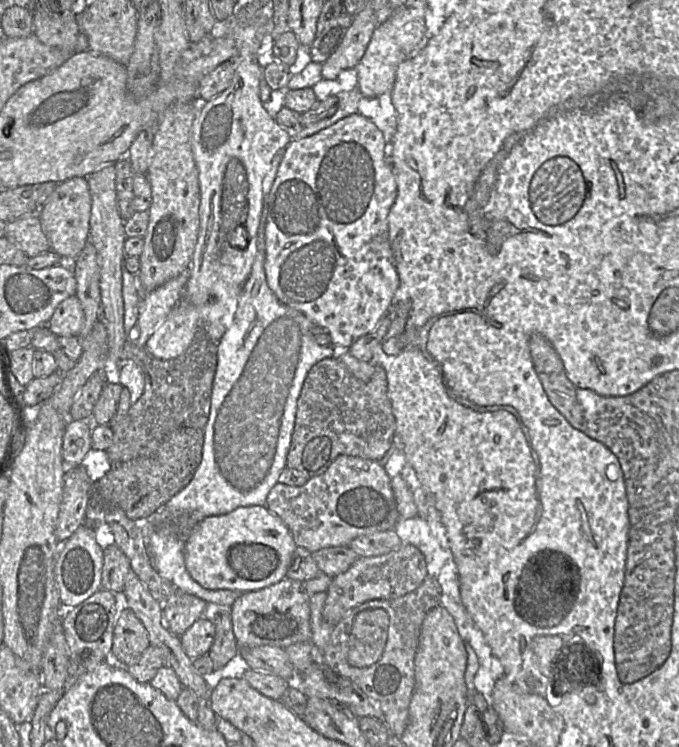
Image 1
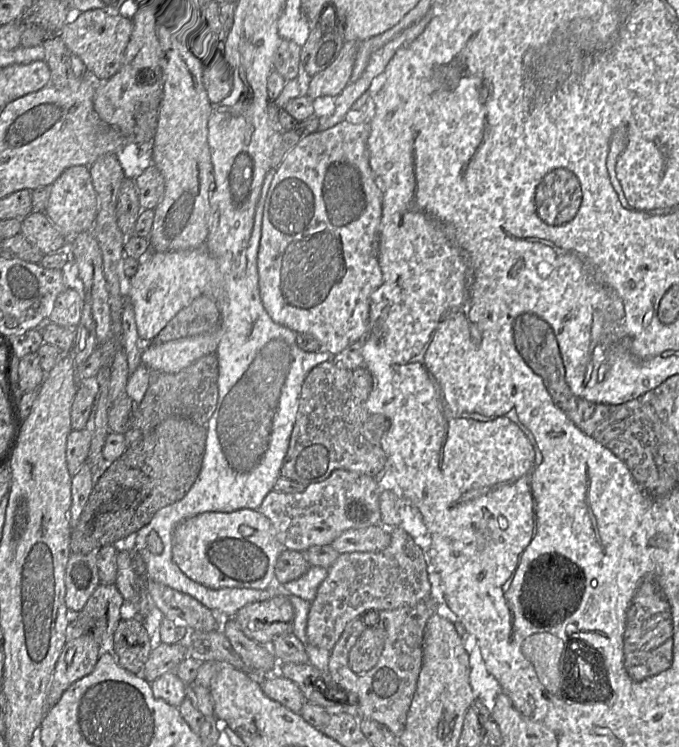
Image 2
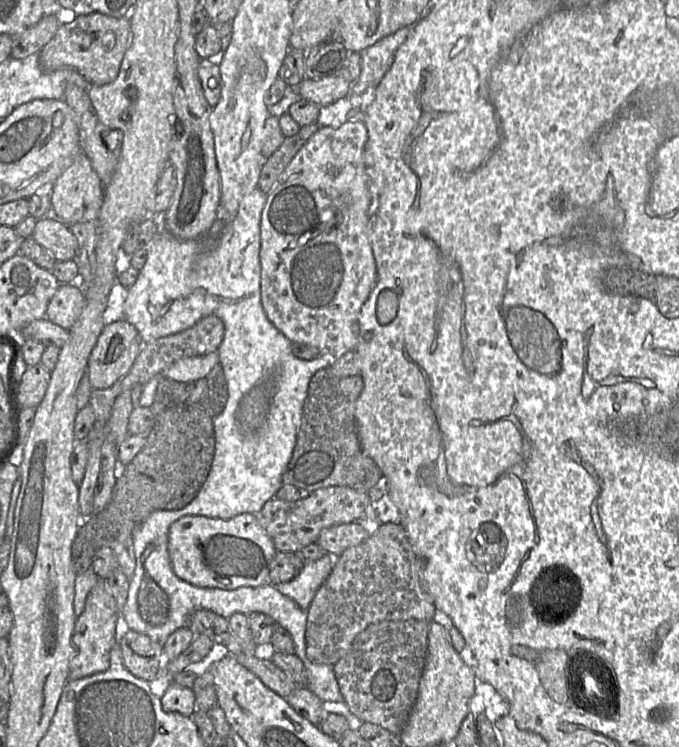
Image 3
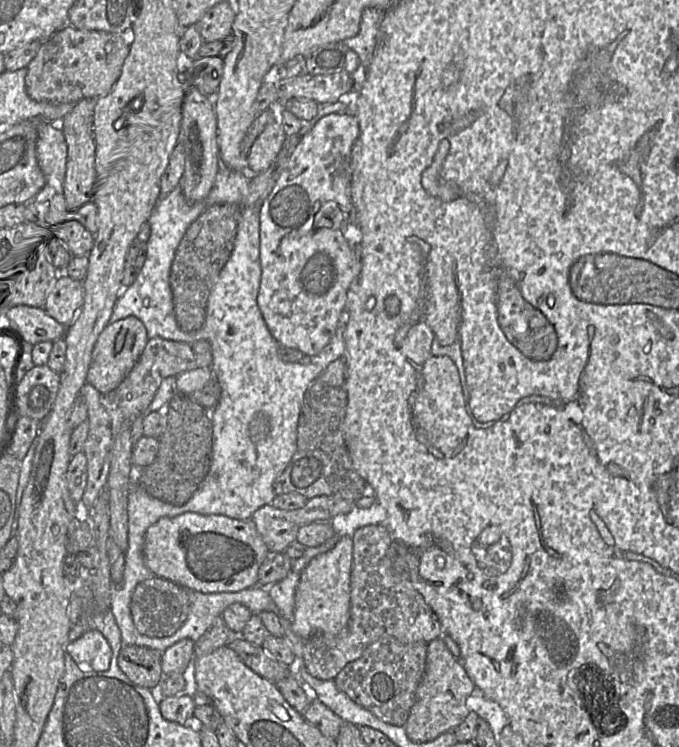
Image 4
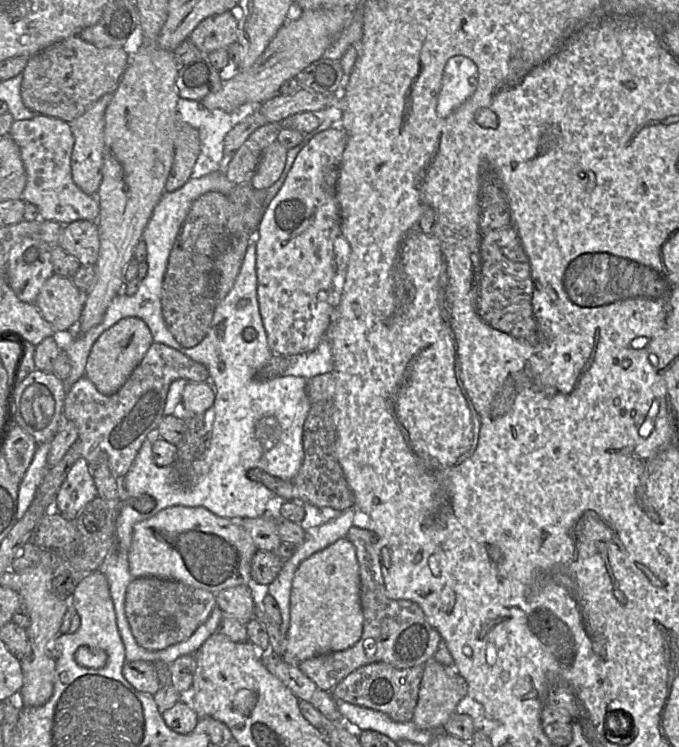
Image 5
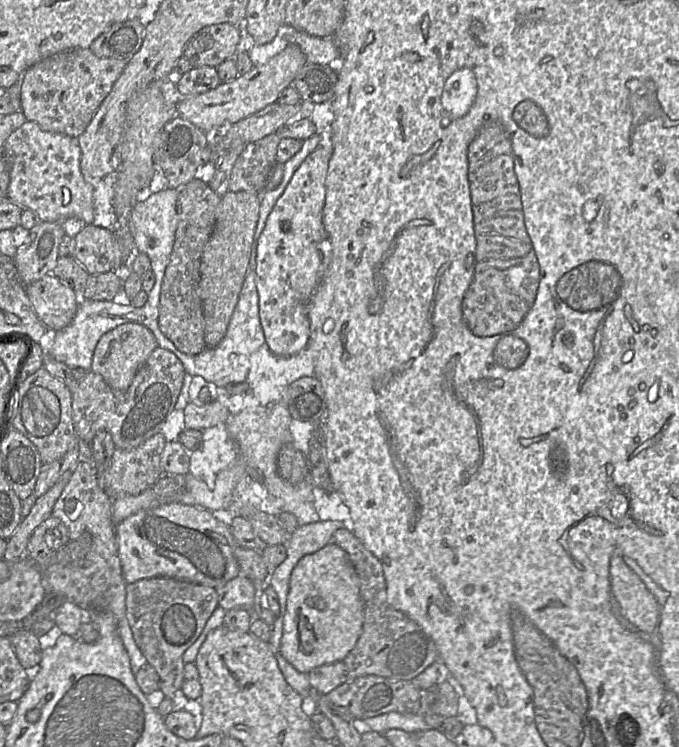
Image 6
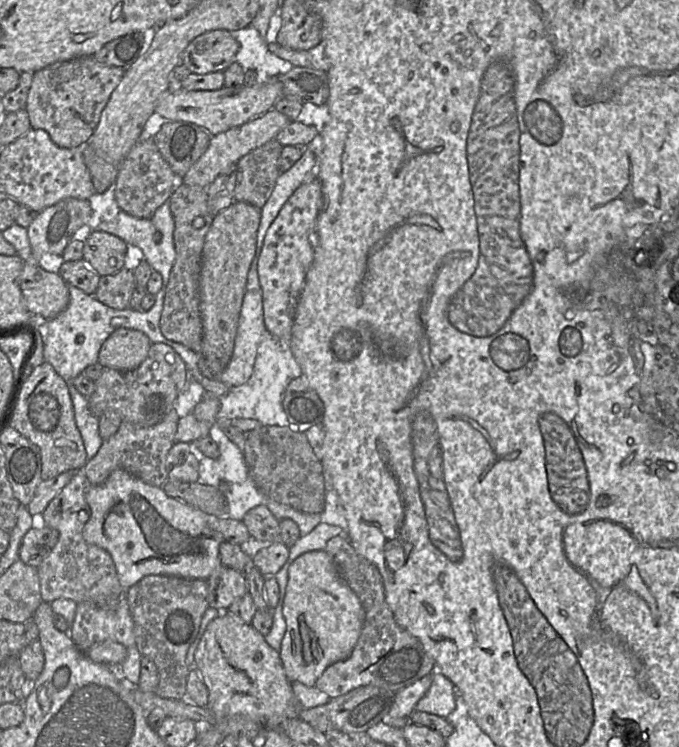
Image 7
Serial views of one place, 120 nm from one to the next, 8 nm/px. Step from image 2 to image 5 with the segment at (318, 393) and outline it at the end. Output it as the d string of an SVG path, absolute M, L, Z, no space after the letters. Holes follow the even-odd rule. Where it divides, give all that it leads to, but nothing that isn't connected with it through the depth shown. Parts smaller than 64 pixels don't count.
M318 402L310 405L303 426L302 439L304 458L294 478L282 480L259 468L250 470L249 478L263 484L275 495L283 497L287 501L299 501L318 508L331 508L338 512L352 508L355 505L354 493L348 485L343 469L335 455L336 429L331 402Z

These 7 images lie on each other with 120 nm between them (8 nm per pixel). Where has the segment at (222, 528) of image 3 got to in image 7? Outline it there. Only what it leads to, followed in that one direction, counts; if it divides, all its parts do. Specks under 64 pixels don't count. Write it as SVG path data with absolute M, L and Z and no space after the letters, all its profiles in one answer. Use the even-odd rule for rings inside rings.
M115 470L104 483L88 485L85 493L90 519L83 528L83 538L89 544L106 550L112 557L119 582L127 590L148 575L168 575L184 579L207 580L223 566L219 546L223 536L208 524L208 514L180 500L169 497L162 487L151 486L125 470Z

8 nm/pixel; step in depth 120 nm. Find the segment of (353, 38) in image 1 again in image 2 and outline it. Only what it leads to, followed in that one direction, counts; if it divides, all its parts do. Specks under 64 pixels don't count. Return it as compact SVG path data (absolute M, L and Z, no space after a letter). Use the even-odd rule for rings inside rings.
M345 41L336 60L325 70L308 79L308 96L336 98L350 83L359 45L362 42Z

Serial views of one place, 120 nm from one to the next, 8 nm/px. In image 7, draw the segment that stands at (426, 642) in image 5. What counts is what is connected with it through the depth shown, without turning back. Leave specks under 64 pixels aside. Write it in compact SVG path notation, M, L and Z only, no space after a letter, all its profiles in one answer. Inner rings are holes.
M347 535L331 538L324 550L332 557L338 572L357 595L365 611L364 625L351 655L325 669L316 681L316 688L335 698L361 687L372 685L398 692L435 671L434 660L422 643L400 627L385 600L382 575L378 568L359 555Z

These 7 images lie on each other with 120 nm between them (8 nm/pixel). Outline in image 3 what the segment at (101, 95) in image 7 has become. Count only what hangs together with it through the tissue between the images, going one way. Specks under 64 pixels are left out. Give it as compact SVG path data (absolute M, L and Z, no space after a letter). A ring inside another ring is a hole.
M99 12L64 19L52 39L40 50L39 63L44 72L74 69L91 85L114 81L131 43L129 15L115 18Z

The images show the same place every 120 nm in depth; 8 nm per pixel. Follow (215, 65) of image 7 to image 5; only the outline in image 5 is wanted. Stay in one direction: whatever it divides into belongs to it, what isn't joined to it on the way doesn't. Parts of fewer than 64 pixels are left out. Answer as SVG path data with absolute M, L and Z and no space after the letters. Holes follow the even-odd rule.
M232 11L209 16L194 29L189 39L204 56L216 50L226 50L231 44L238 41L238 21Z

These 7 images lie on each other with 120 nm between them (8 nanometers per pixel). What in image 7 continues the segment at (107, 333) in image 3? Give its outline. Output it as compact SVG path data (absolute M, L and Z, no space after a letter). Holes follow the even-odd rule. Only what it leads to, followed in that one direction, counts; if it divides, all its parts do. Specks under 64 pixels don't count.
M118 328L102 344L98 363L104 368L132 371L147 358L151 345L143 332Z

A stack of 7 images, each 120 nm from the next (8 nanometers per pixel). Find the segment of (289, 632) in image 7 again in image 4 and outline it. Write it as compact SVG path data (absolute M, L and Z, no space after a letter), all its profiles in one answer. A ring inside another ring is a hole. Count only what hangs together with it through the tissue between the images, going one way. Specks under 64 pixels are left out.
M344 535L334 547L315 556L301 573L295 594L293 632L307 640L313 635L340 634L350 618L350 577L353 562L352 537Z

